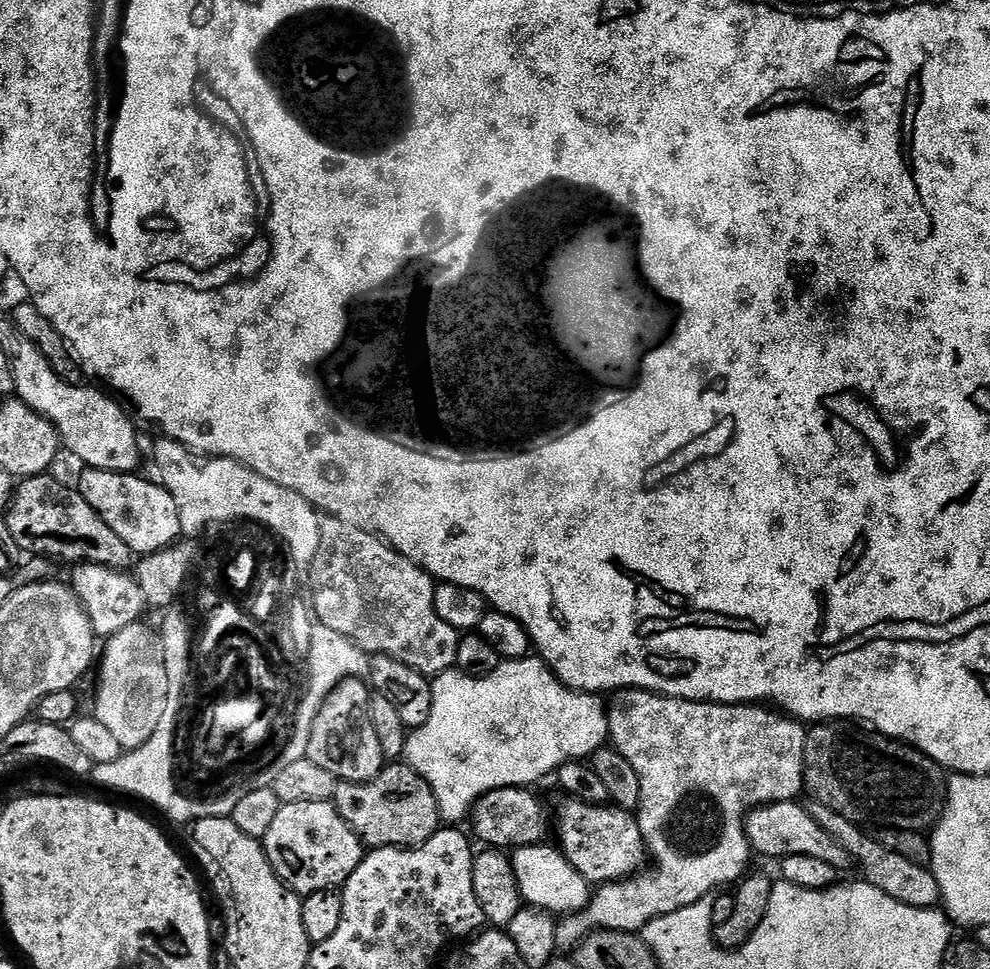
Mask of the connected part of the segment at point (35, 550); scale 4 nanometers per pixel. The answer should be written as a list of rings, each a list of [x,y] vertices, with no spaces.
[[[52,474],[21,479],[16,485],[16,491],[12,493],[12,502],[6,509],[6,515],[10,534],[14,534],[14,542],[18,542],[25,554],[49,558],[61,556],[64,560],[72,560],[71,562],[101,564],[117,570],[133,567],[134,554],[128,549],[126,542],[122,542],[122,538],[118,538],[114,530],[110,530],[110,526],[96,513],[94,506],[90,506],[90,502],[86,502],[86,498],[82,498],[82,494],[75,487],[67,488],[62,481],[55,480]]]

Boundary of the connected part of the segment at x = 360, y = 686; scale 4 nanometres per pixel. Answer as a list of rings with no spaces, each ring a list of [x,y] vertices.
[[[363,679],[344,680],[329,696],[324,704],[319,705],[314,718],[312,733],[308,744],[306,759],[322,766],[322,770],[330,770],[337,781],[350,784],[365,784],[374,778],[386,766],[386,757],[383,754],[382,742],[378,740],[378,730],[372,721],[373,689]]]

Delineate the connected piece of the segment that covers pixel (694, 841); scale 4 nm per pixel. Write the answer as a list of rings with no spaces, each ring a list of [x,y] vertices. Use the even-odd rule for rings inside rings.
[[[641,688],[621,690],[611,700],[608,735],[614,747],[638,774],[638,819],[653,868],[649,867],[627,880],[599,885],[582,911],[565,915],[557,923],[556,946],[560,950],[574,950],[589,934],[604,928],[639,933],[654,918],[699,904],[720,890],[715,888],[723,884],[735,885],[749,871],[747,860],[753,855],[746,835],[749,812],[765,804],[796,800],[804,792],[804,747],[808,734],[801,721],[787,714],[759,704],[679,700],[660,696],[657,692],[644,692]]]

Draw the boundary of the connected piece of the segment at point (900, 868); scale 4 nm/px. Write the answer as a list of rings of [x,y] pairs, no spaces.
[[[812,802],[807,805],[807,809],[818,822],[818,826],[822,826],[826,834],[833,836],[848,851],[849,857],[860,867],[860,872],[864,875],[861,876],[863,883],[882,890],[882,894],[906,906],[932,910],[941,903],[940,887],[931,867],[910,862],[910,858],[902,858],[902,854],[898,854],[895,847],[883,848],[874,837],[864,833],[867,831],[861,825],[850,823],[846,818],[842,818],[842,814],[834,814],[834,810],[826,806]]]

